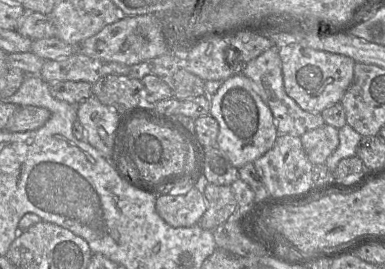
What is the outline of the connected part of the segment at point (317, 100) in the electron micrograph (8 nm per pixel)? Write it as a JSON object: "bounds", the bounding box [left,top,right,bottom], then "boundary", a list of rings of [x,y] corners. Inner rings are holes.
{"bounds":[279,44,354,113],"boundary":[[[289,44],[279,48],[284,89],[300,108],[310,113],[321,113],[325,108],[340,103],[353,81],[354,65],[351,58]]]}

